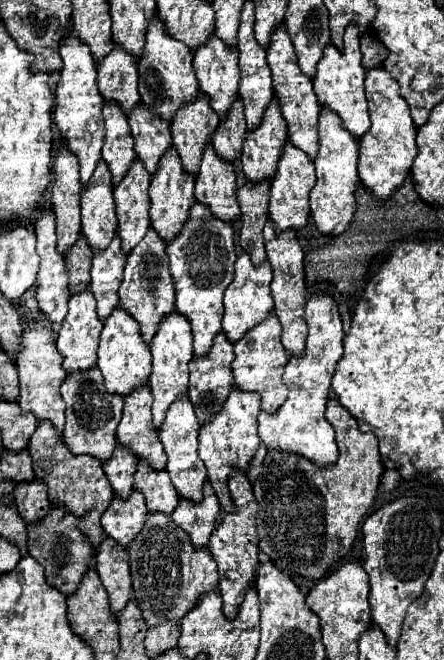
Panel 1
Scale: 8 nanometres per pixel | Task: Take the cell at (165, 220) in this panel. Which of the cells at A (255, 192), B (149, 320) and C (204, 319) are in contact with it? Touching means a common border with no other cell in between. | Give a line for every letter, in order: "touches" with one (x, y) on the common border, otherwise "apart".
A: apart
B: touches (158, 235)
C: touches (184, 222)

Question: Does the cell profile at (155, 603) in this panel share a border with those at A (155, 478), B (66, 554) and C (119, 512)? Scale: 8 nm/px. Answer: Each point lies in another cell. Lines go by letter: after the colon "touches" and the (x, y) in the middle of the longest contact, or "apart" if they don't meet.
A: touches (160, 512)
B: apart
C: touches (139, 531)

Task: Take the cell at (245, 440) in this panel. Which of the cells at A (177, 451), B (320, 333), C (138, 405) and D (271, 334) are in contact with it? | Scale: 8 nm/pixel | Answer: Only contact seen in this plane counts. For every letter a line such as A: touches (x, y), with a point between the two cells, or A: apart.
A: touches (199, 455)
B: touches (257, 427)
C: apart
D: touches (250, 391)

